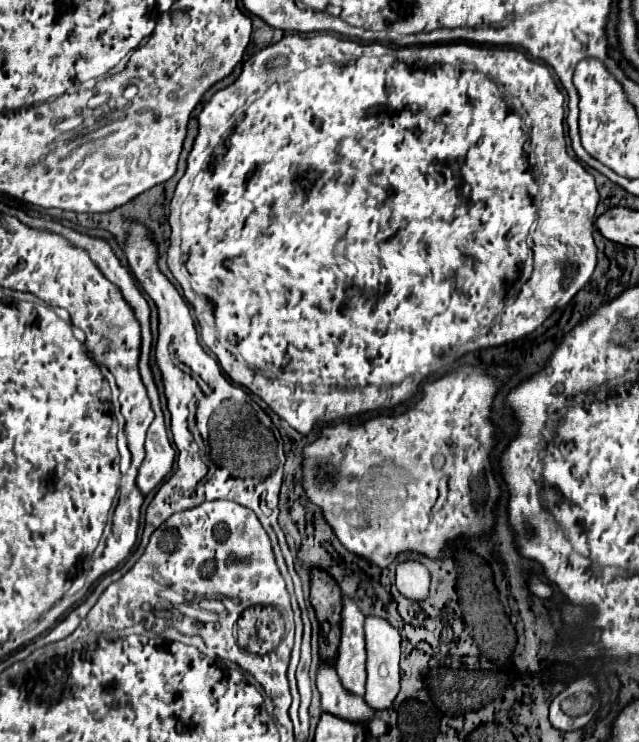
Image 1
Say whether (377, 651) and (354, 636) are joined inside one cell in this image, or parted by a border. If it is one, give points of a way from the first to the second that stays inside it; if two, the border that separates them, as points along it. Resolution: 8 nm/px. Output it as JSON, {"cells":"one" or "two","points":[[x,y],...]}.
{"cells":"two","points":[[364,697],[365,685],[367,682],[367,672],[365,667],[365,663],[367,660],[367,650],[365,647],[365,617]]}

